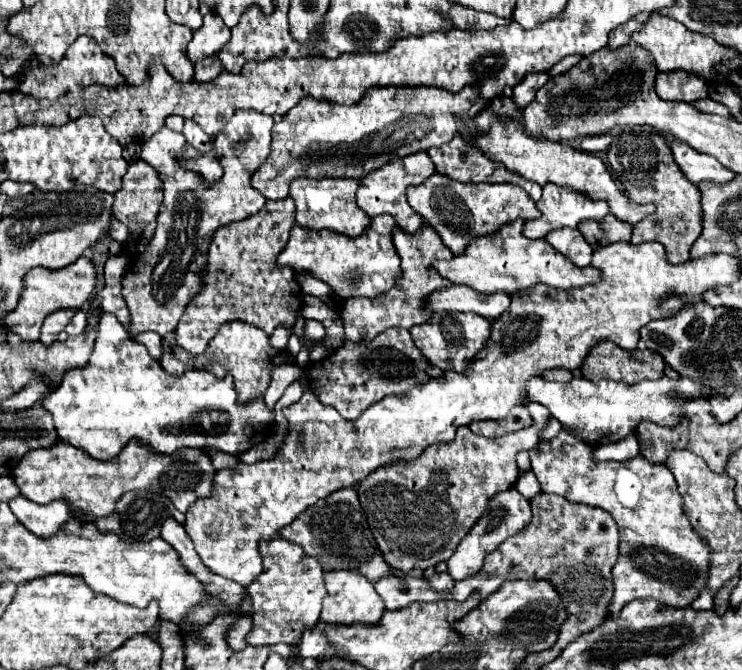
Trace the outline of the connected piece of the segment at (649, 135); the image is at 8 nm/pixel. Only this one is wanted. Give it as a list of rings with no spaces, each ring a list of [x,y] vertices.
[[[651,128],[615,130],[613,142],[607,150],[607,160],[613,176],[621,180],[631,200],[653,202],[657,206],[653,216],[647,216],[633,226],[631,242],[639,244],[657,240],[667,252],[667,262],[687,262],[689,250],[701,234],[701,192],[693,182],[683,178],[665,138],[655,134]]]

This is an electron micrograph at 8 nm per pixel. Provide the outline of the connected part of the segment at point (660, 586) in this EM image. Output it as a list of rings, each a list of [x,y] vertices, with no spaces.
[[[561,428],[561,432],[551,440],[541,440],[533,450],[529,450],[533,472],[541,484],[543,492],[559,494],[571,502],[581,502],[587,506],[603,508],[613,516],[619,526],[619,560],[613,566],[613,584],[615,596],[609,606],[609,614],[619,614],[619,608],[631,600],[653,598],[665,606],[685,608],[689,606],[699,592],[705,588],[709,572],[709,546],[691,530],[687,518],[683,518],[681,494],[677,492],[673,474],[663,464],[653,464],[643,456],[635,456],[627,462],[597,462],[593,458],[593,446],[579,438],[579,434]]]

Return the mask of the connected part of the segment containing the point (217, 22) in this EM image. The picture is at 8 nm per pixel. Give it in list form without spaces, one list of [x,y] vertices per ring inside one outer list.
[[[209,12],[203,18],[203,26],[193,32],[193,40],[187,46],[187,58],[191,58],[191,62],[197,62],[207,56],[213,56],[219,46],[225,46],[229,42],[229,36],[231,32],[219,18],[219,14]]]

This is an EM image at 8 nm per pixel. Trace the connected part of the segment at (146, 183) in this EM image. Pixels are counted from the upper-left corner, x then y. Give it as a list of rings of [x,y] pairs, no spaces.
[[[143,160],[131,164],[127,168],[127,174],[123,176],[123,186],[115,194],[115,202],[113,202],[113,216],[129,228],[129,238],[123,244],[123,252],[127,256],[137,256],[147,248],[147,242],[153,238],[155,218],[157,218],[161,200],[163,200],[163,182],[159,178],[159,172]]]

